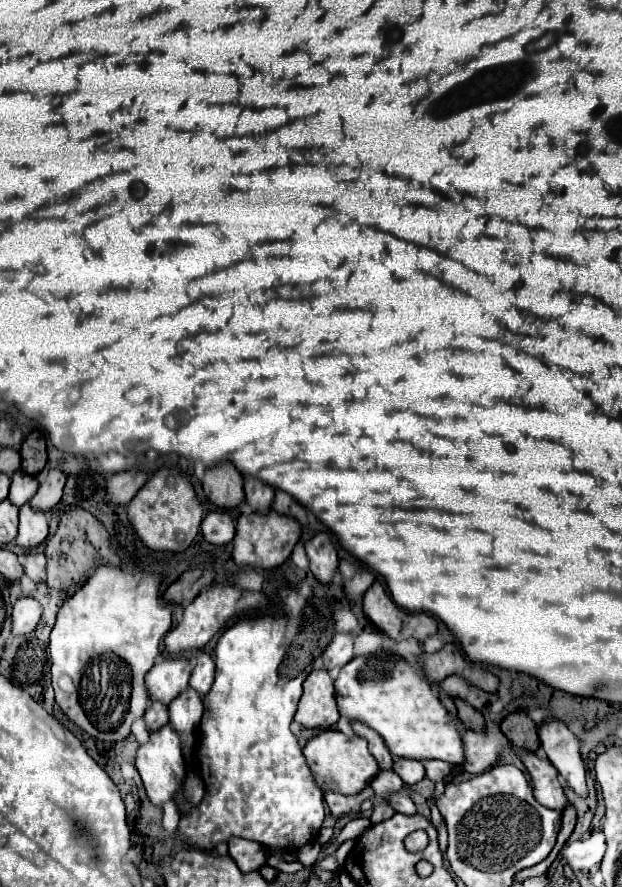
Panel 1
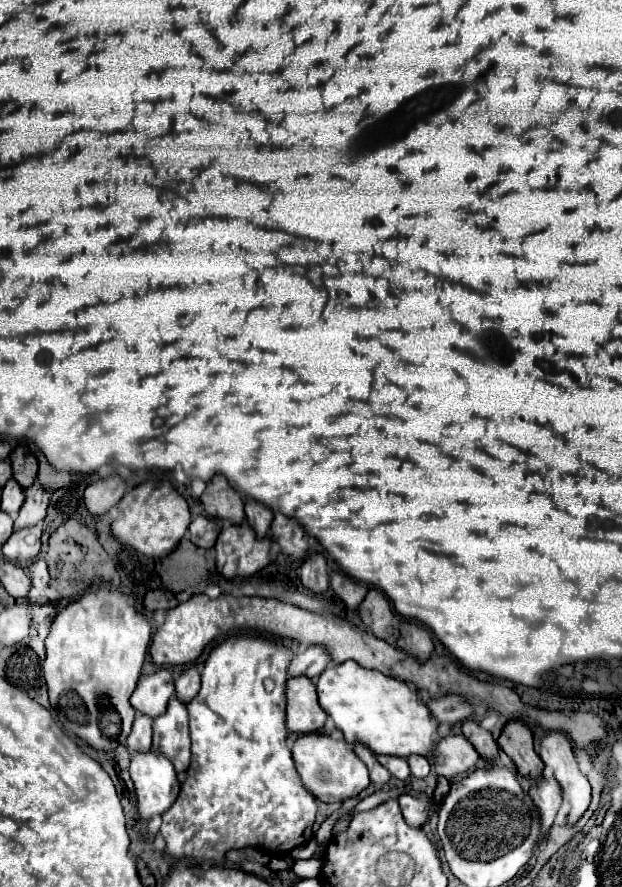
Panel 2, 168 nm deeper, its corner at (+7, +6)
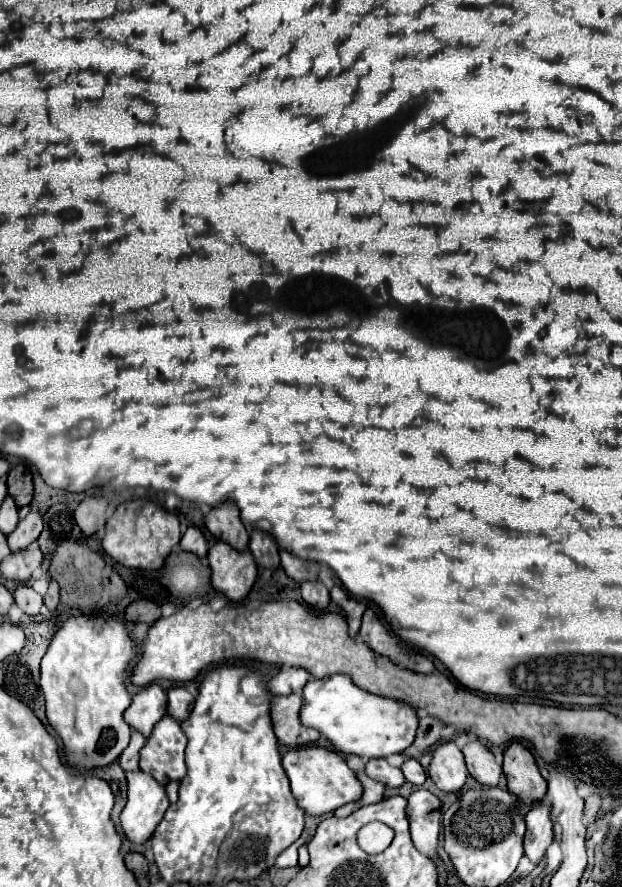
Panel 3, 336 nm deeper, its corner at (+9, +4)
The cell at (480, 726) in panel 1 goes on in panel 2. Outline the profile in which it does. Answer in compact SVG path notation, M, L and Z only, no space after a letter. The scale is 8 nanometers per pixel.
M464 720L462 722L462 734L474 744L480 756L484 758L496 758L498 756L498 744L494 742L492 734L484 730L476 720Z

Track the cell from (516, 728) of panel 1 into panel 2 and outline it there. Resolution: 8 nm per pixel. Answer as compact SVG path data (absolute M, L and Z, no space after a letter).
M510 720L500 738L498 738L500 748L514 760L518 772L526 778L540 778L542 776L542 760L534 752L532 744L532 732L522 720Z

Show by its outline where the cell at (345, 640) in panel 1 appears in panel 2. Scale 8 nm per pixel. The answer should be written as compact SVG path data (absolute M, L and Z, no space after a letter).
M316 644L316 646L308 646L306 650L302 650L300 654L294 656L290 668L288 668L288 674L290 676L308 676L312 680L316 680L322 670L332 662L330 658L330 652L322 646L322 644Z

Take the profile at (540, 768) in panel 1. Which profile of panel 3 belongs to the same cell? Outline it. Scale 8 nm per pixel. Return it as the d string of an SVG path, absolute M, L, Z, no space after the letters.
M536 804L528 814L526 814L526 838L524 838L524 856L538 864L548 846L552 844L552 822L548 814L546 804Z

